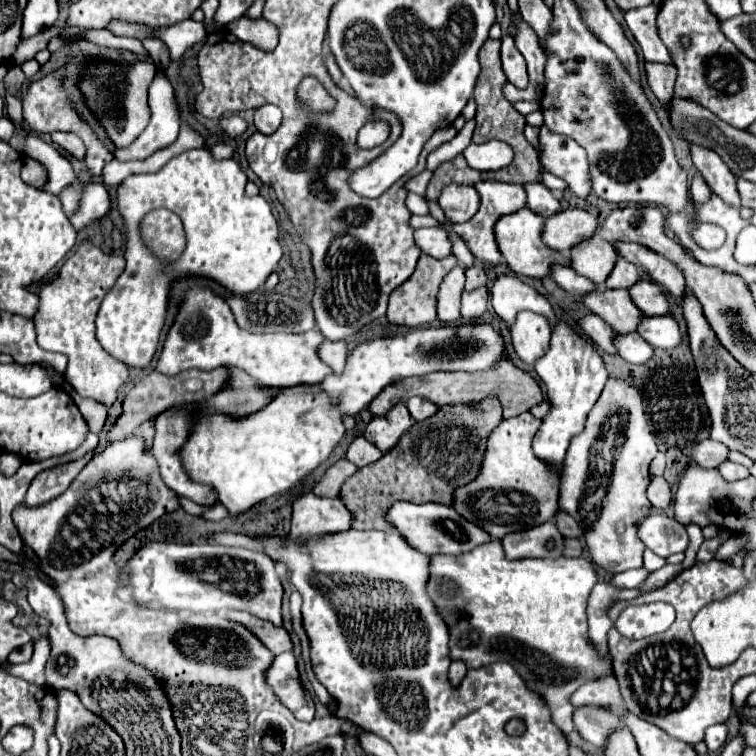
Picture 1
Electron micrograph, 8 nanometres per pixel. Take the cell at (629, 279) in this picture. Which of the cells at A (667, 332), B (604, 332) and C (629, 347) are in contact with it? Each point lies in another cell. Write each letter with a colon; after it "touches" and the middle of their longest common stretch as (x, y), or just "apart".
A: apart
B: apart
C: apart

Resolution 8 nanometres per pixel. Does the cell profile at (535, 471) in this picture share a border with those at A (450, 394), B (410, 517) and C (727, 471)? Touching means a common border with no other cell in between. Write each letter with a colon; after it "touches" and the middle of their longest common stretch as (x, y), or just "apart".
A: touches (516, 415)
B: touches (471, 522)
C: apart

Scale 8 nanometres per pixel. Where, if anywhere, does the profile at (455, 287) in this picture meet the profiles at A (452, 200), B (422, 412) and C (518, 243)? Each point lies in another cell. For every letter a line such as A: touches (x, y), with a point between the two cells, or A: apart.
A: apart
B: apart
C: apart

